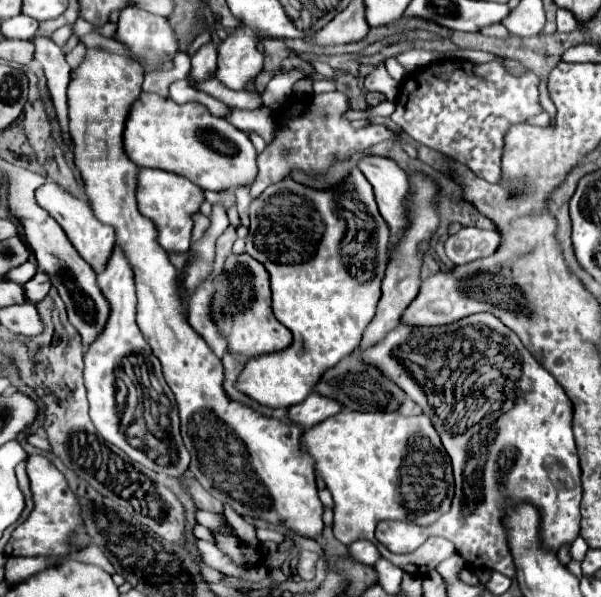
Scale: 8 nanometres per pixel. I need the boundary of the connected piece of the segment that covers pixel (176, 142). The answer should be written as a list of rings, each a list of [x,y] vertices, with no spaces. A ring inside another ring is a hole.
[[[143,93],[131,107],[125,125],[125,151],[139,167],[153,167],[187,177],[207,191],[229,191],[251,187],[257,177],[257,151],[247,133],[221,117],[215,117],[201,103],[177,105],[155,93]]]

